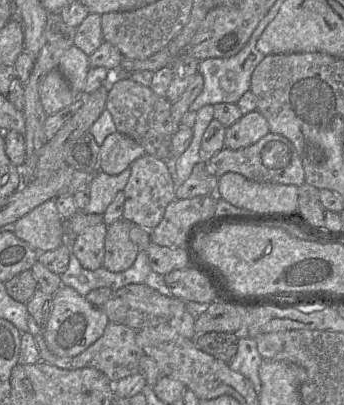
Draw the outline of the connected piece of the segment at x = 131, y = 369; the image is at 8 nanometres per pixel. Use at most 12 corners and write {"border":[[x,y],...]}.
{"border":[[109,321],[74,357],[52,353],[43,332],[40,359],[62,369],[95,368],[113,383],[139,373],[136,330]]}

